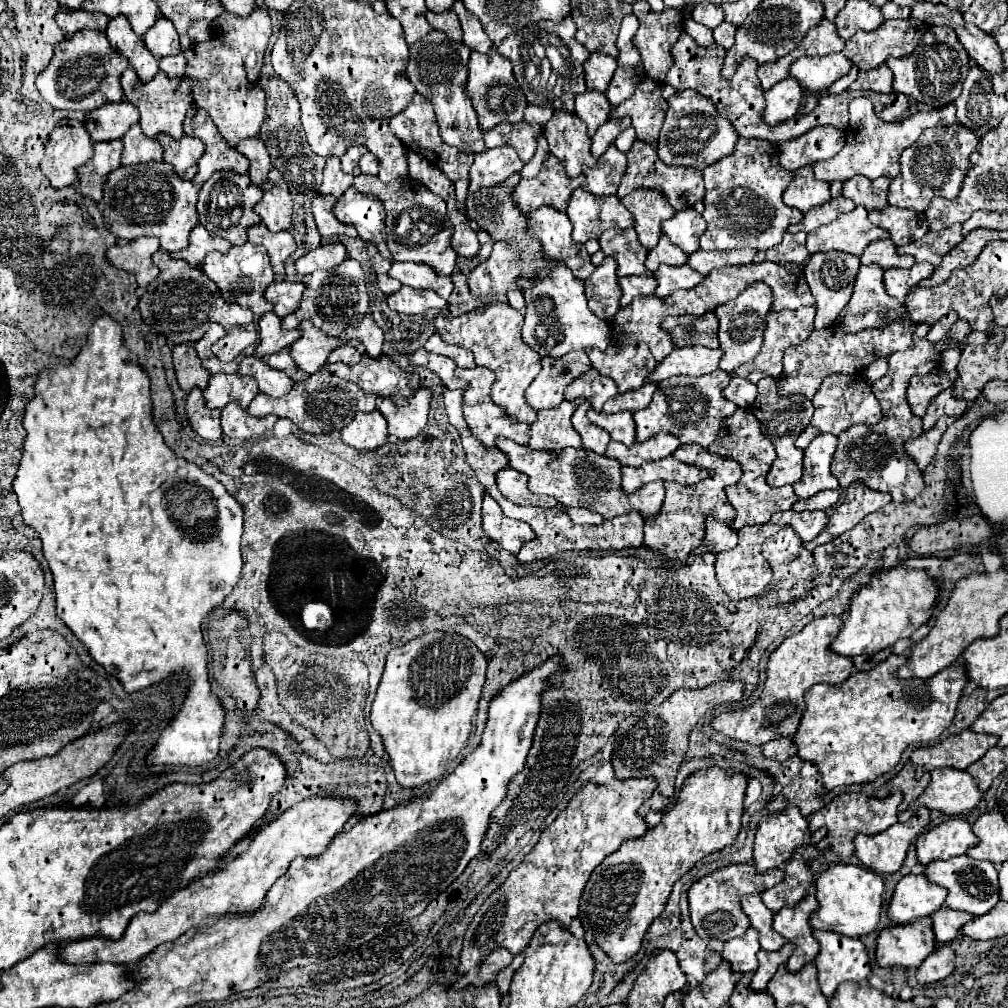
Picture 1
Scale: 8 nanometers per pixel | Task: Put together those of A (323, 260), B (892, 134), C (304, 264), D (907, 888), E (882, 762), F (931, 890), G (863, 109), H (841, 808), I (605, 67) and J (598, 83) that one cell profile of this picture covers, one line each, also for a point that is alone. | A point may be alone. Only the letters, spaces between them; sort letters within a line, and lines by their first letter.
A C
B G
D F
E
H
I J

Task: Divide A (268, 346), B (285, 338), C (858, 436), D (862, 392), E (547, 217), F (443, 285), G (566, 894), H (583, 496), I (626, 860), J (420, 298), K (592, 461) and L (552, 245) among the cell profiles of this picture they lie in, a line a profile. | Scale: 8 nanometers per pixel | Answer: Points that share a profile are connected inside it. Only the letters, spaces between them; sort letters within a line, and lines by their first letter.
A B
C
D
E L
F
G
H K
I
J

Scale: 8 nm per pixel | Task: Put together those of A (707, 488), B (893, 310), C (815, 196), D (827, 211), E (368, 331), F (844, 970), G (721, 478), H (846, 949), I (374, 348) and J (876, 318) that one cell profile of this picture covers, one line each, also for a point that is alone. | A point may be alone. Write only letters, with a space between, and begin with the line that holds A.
A G
B J
C
D
E I
F H

